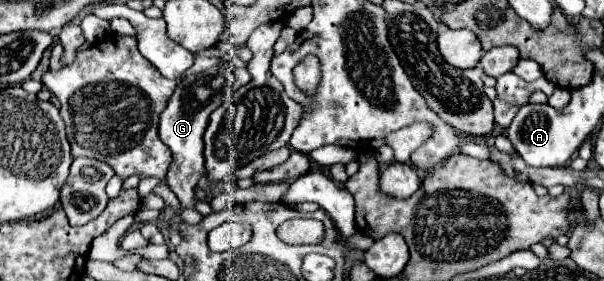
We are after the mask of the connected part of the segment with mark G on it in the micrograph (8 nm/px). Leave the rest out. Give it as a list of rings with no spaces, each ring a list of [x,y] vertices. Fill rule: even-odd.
[[[221,60],[221,64],[195,74],[195,76],[185,76],[179,86],[175,88],[167,108],[159,116],[159,138],[163,144],[169,146],[173,152],[173,162],[167,172],[167,184],[171,190],[177,194],[181,200],[183,208],[193,208],[195,204],[195,186],[199,178],[205,172],[205,162],[203,162],[203,132],[209,122],[209,114],[223,104],[223,100],[233,94],[237,88],[241,88],[249,74],[247,68],[233,68],[229,62]]]

